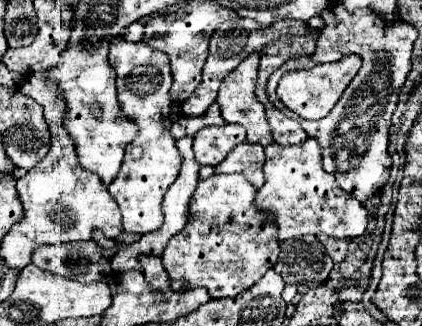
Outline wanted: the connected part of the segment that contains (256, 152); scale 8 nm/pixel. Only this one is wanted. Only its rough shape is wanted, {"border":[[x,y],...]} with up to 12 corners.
{"border":[[241,143],[225,161],[263,161],[261,145]]}

